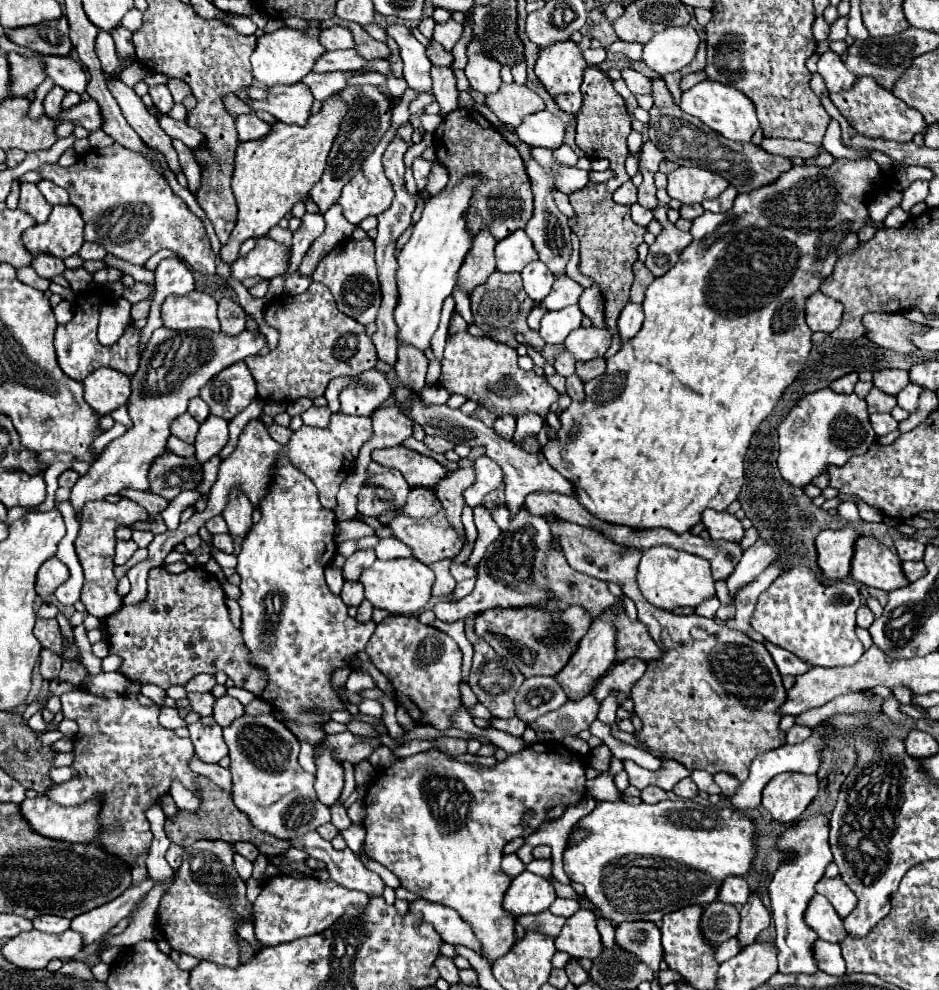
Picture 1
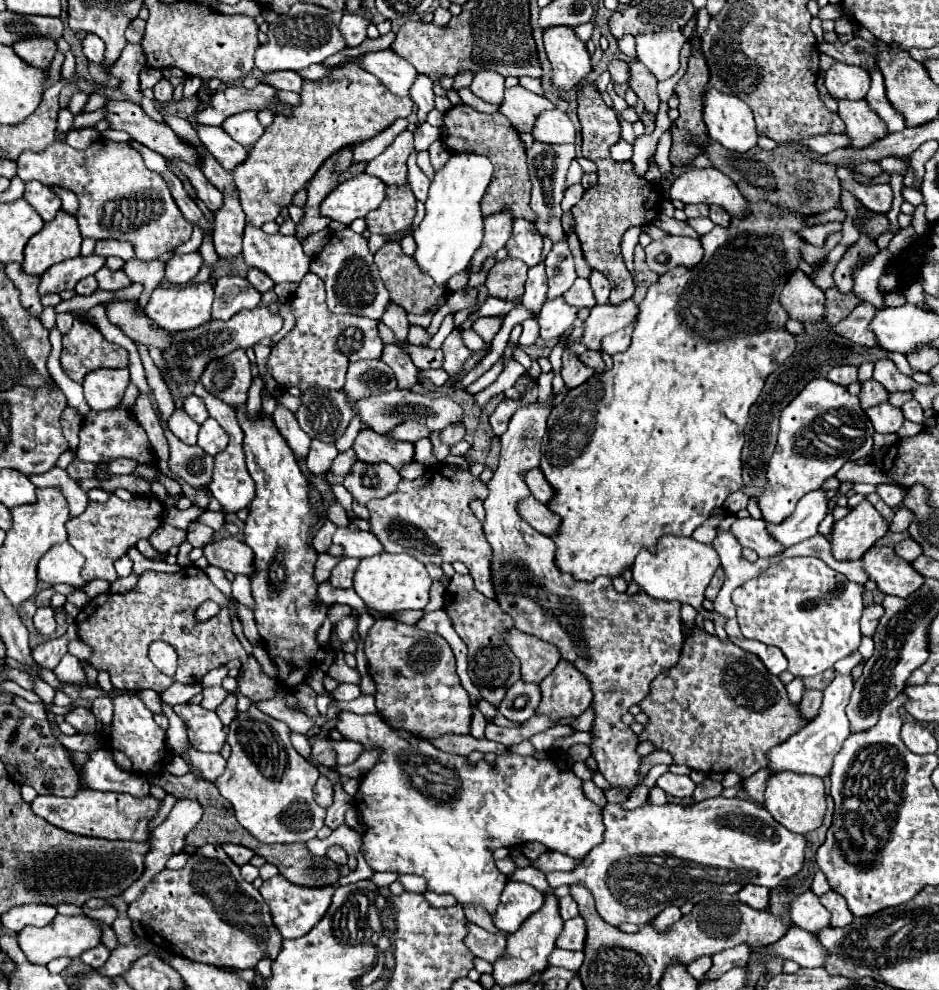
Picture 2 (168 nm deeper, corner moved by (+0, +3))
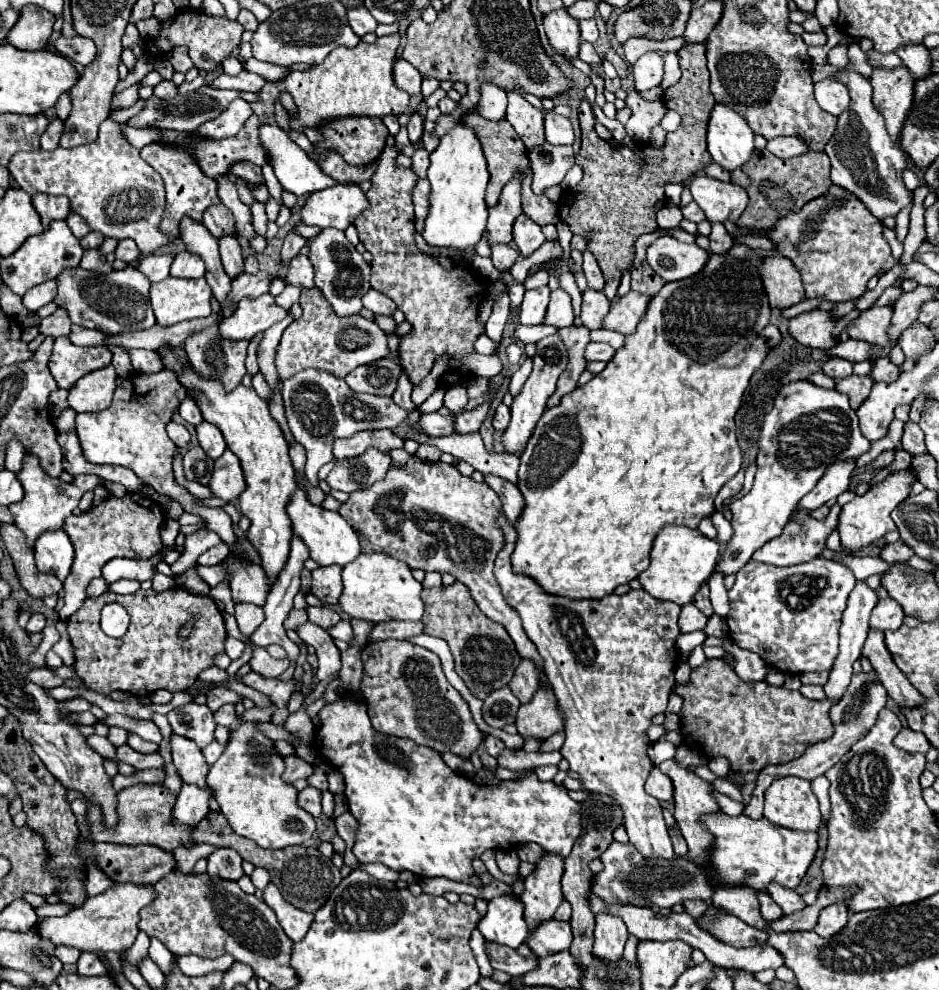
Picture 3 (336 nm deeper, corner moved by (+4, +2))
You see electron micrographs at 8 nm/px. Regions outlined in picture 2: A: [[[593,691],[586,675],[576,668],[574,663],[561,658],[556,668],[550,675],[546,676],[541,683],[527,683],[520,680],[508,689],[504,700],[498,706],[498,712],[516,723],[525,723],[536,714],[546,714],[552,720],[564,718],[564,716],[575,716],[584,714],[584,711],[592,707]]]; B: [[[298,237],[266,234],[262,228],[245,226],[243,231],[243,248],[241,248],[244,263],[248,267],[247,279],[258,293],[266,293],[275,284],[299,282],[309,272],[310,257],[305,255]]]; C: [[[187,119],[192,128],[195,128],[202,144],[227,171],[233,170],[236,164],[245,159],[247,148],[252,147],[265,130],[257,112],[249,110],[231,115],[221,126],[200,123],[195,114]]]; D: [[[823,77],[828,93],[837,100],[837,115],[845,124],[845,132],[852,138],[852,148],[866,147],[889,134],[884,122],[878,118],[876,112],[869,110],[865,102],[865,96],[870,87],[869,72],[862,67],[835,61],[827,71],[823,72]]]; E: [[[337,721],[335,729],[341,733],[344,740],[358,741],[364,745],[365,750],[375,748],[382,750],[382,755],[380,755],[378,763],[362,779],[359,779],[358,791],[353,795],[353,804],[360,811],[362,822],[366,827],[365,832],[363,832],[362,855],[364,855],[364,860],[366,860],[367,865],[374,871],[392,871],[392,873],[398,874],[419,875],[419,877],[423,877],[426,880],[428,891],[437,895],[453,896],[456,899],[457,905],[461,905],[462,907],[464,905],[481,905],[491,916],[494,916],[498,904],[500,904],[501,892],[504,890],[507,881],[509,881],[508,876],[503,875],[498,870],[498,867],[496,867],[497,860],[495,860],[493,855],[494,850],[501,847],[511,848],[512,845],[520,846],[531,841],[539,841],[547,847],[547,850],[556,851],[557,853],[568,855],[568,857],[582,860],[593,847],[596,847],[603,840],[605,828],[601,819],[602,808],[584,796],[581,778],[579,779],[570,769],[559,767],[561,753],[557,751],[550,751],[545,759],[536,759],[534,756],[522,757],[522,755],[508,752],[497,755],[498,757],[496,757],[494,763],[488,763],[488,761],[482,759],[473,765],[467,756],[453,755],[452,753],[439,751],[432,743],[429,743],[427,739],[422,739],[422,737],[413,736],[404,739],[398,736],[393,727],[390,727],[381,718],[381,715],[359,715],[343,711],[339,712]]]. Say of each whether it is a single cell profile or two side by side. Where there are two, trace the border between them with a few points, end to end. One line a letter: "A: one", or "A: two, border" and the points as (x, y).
A: two, border (539, 684), (541, 698), (537, 706), (537, 713)
B: two, border (249, 270), (261, 270), (275, 283)
C: two, border (220, 126), (233, 138), (246, 148)
D: two, border (864, 99), (841, 98), (837, 100)
E: one

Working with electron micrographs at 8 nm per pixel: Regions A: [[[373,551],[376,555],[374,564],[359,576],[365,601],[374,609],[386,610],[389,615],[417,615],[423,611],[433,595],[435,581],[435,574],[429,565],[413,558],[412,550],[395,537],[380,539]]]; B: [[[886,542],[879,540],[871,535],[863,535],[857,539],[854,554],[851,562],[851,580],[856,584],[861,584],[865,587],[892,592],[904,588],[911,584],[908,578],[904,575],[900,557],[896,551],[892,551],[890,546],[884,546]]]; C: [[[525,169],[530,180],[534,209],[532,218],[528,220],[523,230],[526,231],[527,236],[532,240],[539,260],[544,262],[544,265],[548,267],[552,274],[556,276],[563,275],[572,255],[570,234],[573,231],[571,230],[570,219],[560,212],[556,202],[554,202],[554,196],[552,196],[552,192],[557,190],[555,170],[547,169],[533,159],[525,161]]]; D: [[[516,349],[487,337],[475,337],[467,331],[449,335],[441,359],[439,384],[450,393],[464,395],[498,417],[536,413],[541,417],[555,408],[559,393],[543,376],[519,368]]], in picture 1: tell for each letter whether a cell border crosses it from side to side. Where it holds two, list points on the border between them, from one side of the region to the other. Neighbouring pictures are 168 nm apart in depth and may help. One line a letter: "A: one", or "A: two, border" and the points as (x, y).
A: two, border (411, 557), (395, 557), (385, 560), (376, 559)
B: one
C: one
D: one

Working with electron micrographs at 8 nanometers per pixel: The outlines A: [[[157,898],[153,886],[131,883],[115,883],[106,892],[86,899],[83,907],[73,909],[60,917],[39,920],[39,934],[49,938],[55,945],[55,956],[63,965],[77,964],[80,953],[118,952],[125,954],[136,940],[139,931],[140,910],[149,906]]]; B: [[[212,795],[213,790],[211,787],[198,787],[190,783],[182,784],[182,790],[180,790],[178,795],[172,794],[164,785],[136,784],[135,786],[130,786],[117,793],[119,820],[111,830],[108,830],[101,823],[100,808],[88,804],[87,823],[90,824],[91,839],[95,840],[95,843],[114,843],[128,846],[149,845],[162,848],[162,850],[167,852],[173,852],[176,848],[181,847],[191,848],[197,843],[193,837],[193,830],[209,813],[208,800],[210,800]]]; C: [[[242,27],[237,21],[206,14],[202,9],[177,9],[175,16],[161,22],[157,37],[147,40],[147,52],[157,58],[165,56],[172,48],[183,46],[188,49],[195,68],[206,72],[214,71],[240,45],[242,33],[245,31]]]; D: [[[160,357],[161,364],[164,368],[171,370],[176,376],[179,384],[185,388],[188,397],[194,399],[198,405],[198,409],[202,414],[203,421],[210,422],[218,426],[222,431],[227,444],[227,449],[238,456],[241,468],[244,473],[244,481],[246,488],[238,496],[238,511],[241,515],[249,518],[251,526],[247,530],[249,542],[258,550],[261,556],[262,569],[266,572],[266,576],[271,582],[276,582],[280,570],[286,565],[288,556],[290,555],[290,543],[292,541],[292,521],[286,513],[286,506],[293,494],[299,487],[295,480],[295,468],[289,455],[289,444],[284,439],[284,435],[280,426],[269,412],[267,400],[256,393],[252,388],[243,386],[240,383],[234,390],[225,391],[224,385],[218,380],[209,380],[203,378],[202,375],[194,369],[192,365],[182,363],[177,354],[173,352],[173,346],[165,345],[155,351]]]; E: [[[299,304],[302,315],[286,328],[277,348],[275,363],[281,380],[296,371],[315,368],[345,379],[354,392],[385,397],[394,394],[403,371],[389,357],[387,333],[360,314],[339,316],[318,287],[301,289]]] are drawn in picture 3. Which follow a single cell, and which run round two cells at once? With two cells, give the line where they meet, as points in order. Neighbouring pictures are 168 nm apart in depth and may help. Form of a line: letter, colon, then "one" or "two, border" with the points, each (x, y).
A: two, border (55, 947), (68, 945), (81, 951)
B: two, border (177, 795), (172, 809), (172, 816), (180, 822), (196, 824)
C: one
D: one
E: two, border (388, 357), (382, 357), (369, 363), (358, 365), (345, 378)

